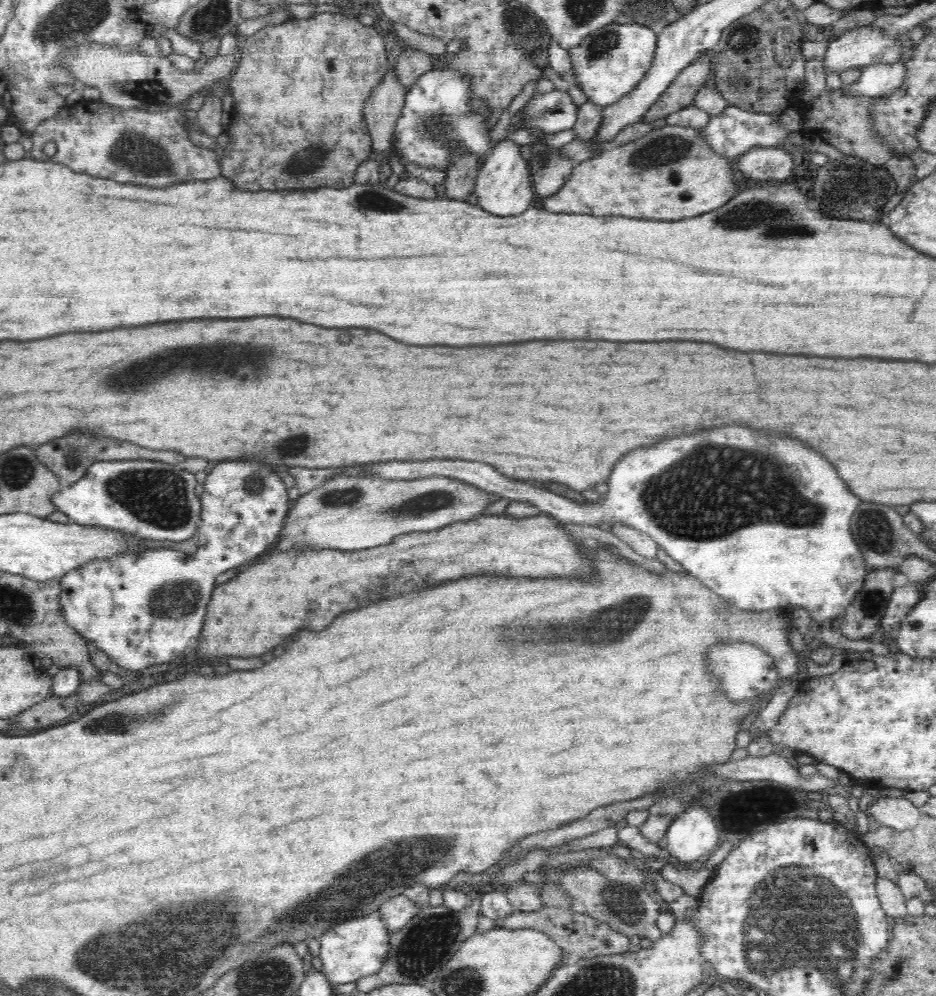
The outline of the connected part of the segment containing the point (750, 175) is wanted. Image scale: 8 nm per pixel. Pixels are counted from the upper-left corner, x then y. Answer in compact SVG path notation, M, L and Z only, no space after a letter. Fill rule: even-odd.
M756 148L738 156L738 169L747 179L782 181L790 176L794 164L792 156L780 148Z

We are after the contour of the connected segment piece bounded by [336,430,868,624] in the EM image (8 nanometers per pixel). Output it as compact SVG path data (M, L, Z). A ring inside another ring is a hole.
M736 430L736 434L684 438L684 442L672 442L672 446L660 446L660 450L632 454L628 462L620 462L620 470L616 470L612 482L608 482L610 490L595 503L576 504L549 490L542 490L538 484L504 476L494 466L484 466L482 462L440 460L351 466L354 468L342 467L342 472L336 476L404 480L444 476L498 494L501 498L527 502L559 522L599 526L601 522L620 521L648 534L692 576L700 578L704 586L742 610L760 612L784 609L792 604L792 609L800 607L808 611L812 621L832 620L838 624L856 592L862 590L868 574L867 564L849 527L860 502L844 490L844 482L836 478L836 470L832 470L820 454L808 454L808 450L792 446L792 442L756 442L756 438L740 434L740 430Z

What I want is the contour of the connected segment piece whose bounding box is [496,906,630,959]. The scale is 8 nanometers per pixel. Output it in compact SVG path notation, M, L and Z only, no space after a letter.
M547 906L532 912L514 911L506 918L496 921L503 929L524 929L531 928L544 933L550 940L554 941L566 954L572 952L578 958L588 959L596 956L610 956L612 954L624 954L630 950L630 938L614 931L610 925L600 922L598 919L587 915L578 908L563 908Z

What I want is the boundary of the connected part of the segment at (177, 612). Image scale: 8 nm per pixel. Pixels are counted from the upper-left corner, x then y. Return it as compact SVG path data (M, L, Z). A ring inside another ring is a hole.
M226 460L215 464L203 483L201 524L197 531L198 550L184 554L172 548L148 549L140 553L118 553L108 559L88 561L59 578L61 618L68 628L83 637L92 648L102 651L128 673L153 664L170 663L182 656L192 640L200 637L206 606L216 586L216 576L270 551L284 518L291 509L288 488L262 460Z

